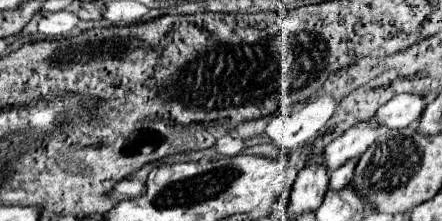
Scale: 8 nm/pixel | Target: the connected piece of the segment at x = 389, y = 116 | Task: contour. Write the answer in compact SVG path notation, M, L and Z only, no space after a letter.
M400 93L378 109L374 121L380 123L384 129L404 129L420 119L424 107L426 107L424 95Z

